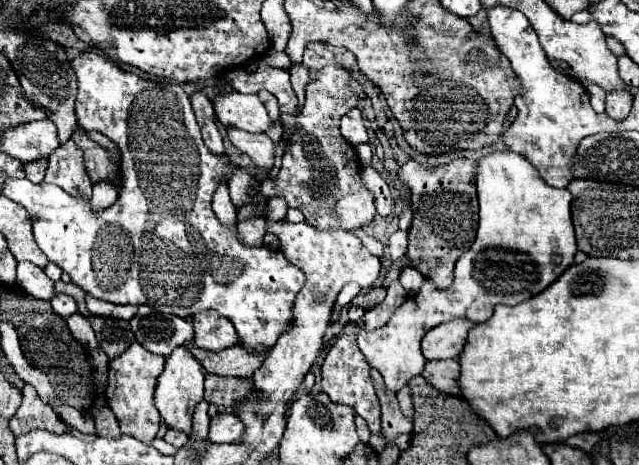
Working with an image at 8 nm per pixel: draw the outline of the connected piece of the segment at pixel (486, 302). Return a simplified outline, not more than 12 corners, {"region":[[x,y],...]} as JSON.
{"region":[[523,155],[477,159],[479,229],[357,345],[389,391],[425,331],[551,285],[577,251],[571,193]]}

